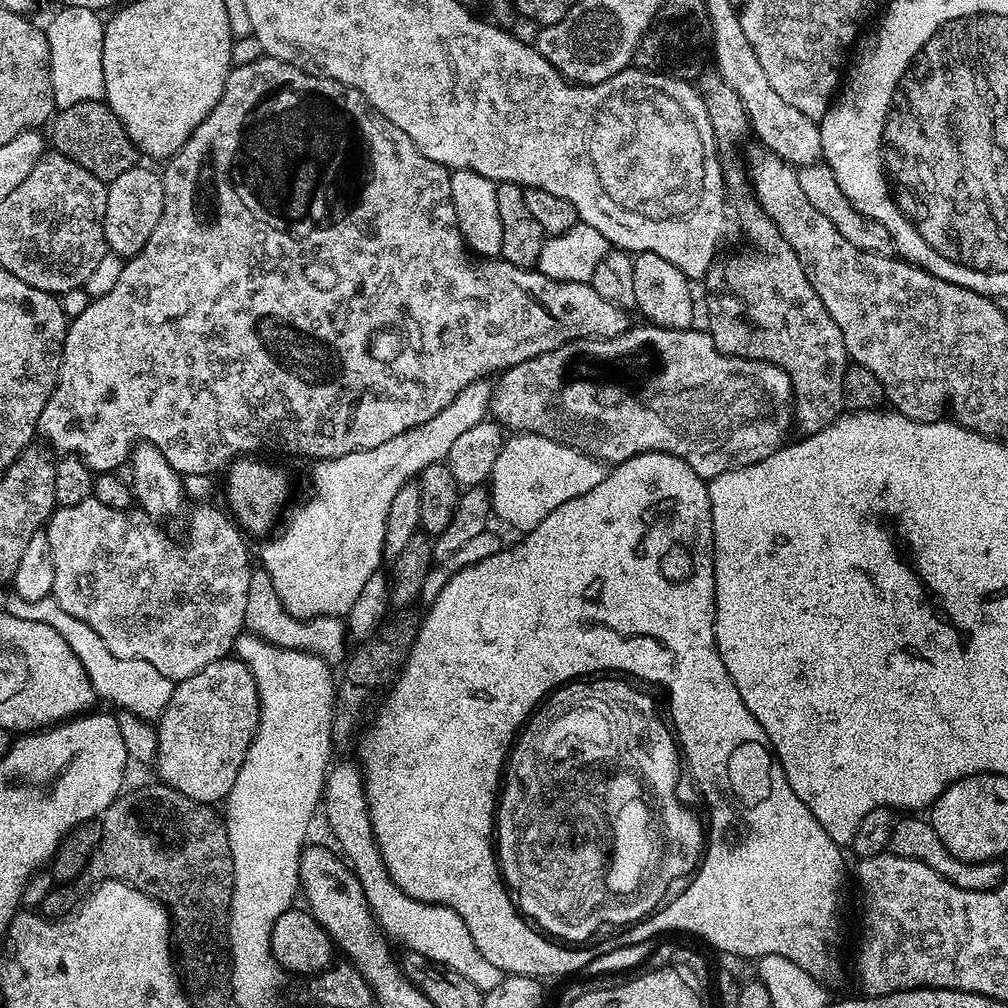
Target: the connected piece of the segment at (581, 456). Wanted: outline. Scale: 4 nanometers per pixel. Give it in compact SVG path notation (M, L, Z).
M521 432L507 437L498 454L498 462L494 462L494 470L490 477L490 495L492 498L492 511L495 519L517 528L517 533L523 534L534 530L550 510L558 510L562 502L570 498L578 498L578 494L586 494L586 490L594 490L598 482L602 482L605 465L585 452L579 452L577 448L571 448L565 444L554 442L551 435L534 434L533 432Z

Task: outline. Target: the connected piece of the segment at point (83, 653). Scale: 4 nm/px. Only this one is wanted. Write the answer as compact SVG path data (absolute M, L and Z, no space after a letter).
M12 594L9 595L9 600L2 604L2 608L18 618L26 618L26 622L46 622L46 626L58 630L58 634L66 638L66 646L70 646L70 650L78 654L78 662L82 662L82 670L86 670L101 701L109 700L110 703L117 704L117 709L131 712L140 720L159 721L172 697L174 682L166 678L166 674L150 666L150 662L114 658L114 654L106 650L106 642L102 642L102 638L98 638L98 634L94 634L94 630L90 630L86 622L78 622L74 614L66 614L66 610L62 610L62 606L58 606L58 602L52 596L36 602L26 602Z

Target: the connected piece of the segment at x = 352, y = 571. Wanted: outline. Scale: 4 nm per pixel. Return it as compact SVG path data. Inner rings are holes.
M436 420L426 422L417 428L406 430L402 434L395 435L387 442L382 442L379 446L371 447L370 450L355 451L352 454L339 456L337 459L317 461L312 470L312 492L308 500L298 505L290 514L282 534L275 533L262 548L262 564L266 570L265 575L277 591L278 598L281 599L282 606L290 615L299 618L314 616L337 616L343 617L354 606L355 598L362 591L362 586L375 577L375 572L380 564L383 565L384 542L386 532L386 517L390 512L390 503L394 500L394 495L403 490L404 485L413 478L419 477L420 471L431 464L441 463L446 452L446 436L440 433L439 423Z

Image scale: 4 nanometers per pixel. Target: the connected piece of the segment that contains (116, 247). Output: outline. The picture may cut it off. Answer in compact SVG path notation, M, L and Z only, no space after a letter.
M137 166L126 170L126 174L118 174L108 184L106 194L106 218L104 219L104 237L109 249L117 252L120 258L137 256L150 242L150 234L154 234L154 226L158 226L158 218L162 218L164 209L164 178L159 171Z

